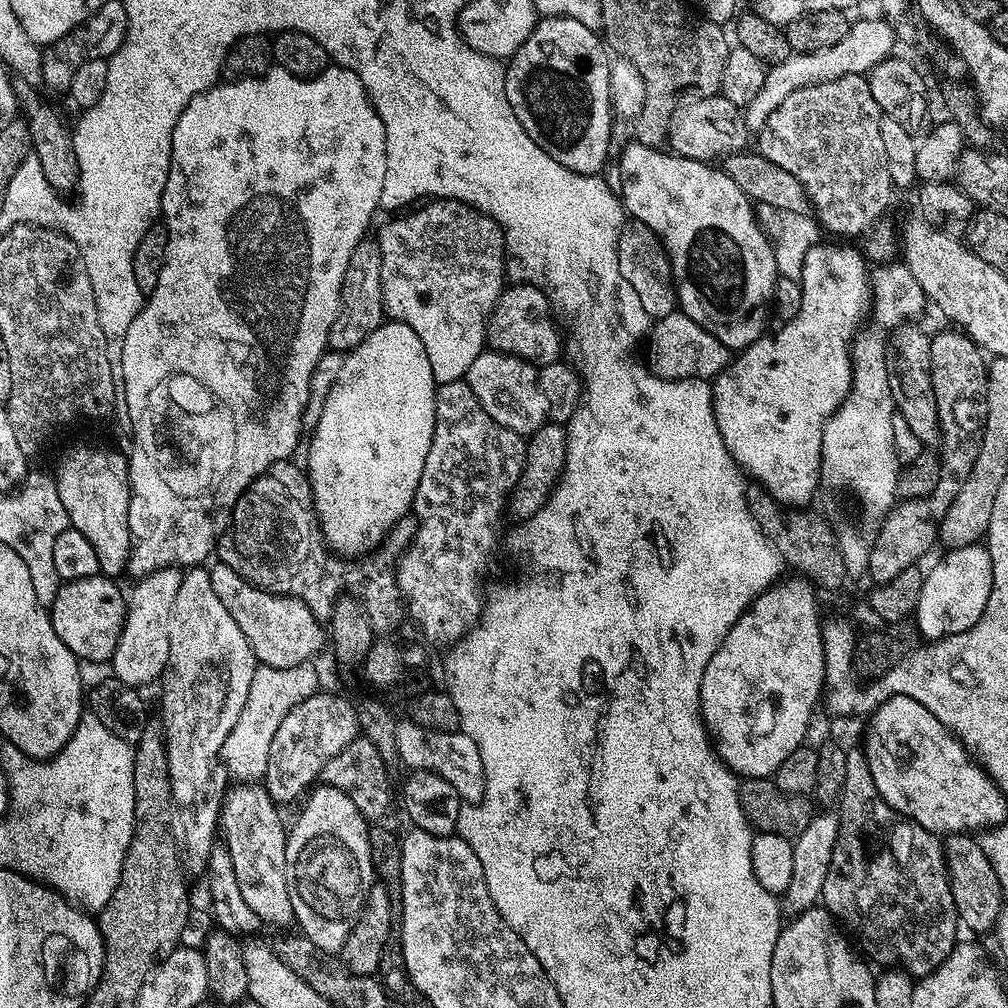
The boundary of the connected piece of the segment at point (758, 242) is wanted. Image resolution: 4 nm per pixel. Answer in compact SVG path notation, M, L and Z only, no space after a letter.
M629 142L620 156L618 192L622 197L622 207L625 213L633 220L646 222L646 226L650 226L650 230L654 230L656 237L664 243L664 248L668 252L668 260L672 264L672 279L676 281L676 298L679 307L690 319L710 333L717 345L725 344L728 348L736 348L735 350L749 348L754 341L765 335L764 319L769 319L770 301L773 299L773 288L778 277L776 259L772 253L772 245L768 243L765 230L758 225L755 218L753 201L749 200L745 192L738 190L738 186L734 186L731 178L724 173L723 167L711 168L708 162L700 158L678 156L671 150L661 150L645 144Z

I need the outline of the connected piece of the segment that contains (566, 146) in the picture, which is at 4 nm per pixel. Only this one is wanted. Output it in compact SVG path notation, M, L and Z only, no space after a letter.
M545 15L507 61L506 98L526 134L554 158L575 172L600 174L612 144L610 52L593 29L569 16Z

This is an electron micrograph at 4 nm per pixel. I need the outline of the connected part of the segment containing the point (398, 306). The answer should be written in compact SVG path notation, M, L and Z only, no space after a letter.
M436 198L420 207L424 206L425 208L420 208L417 212L409 211L404 214L409 214L409 216L404 216L401 220L390 221L378 236L381 250L381 298L383 300L383 311L391 319L402 321L406 326L410 326L410 330L414 330L414 334L418 334L418 338L422 338L422 346L426 346L426 358L430 358L430 370L434 374L437 385L441 385L455 380L464 380L470 370L470 362L474 362L474 358L478 358L478 354L485 351L488 321L492 318L496 303L500 301L500 293L506 287L506 281L504 281L506 233L500 227L500 223L488 216L486 212L480 212L477 208L472 207L471 204L464 204L460 200Z

